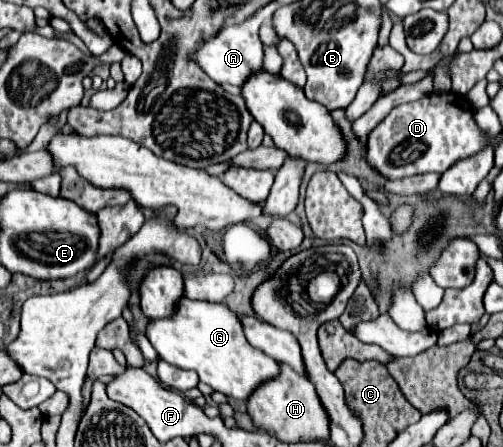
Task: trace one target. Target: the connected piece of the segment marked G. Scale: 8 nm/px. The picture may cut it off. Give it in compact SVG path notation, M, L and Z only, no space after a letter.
M181 299L179 313L173 319L157 319L147 325L147 339L161 359L179 369L195 371L203 383L239 401L247 401L259 385L277 379L281 373L275 359L247 341L241 319L225 303Z

